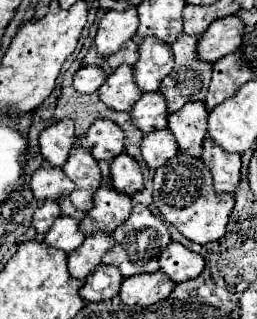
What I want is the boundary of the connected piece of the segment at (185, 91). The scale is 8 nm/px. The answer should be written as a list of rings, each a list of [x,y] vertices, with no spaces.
[[[186,33],[172,45],[174,69],[160,83],[160,93],[166,97],[168,113],[176,113],[188,101],[204,101],[208,91],[212,65],[200,63],[194,57],[194,47],[196,37]]]

